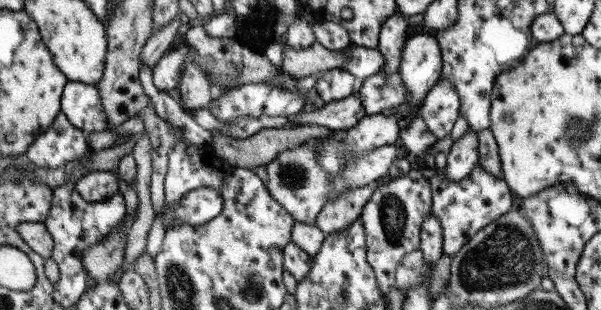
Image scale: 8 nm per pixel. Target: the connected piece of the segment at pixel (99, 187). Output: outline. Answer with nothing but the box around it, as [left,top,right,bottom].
[74,171,121,203]

